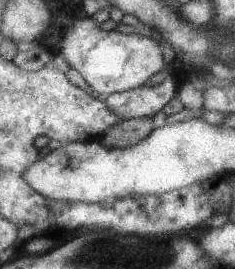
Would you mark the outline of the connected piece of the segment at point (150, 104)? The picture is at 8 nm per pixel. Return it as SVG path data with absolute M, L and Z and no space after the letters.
M167 76L162 83L154 87L139 86L111 93L103 100L107 109L122 120L130 120L133 117L152 118L171 97L176 97L177 89L175 79Z

